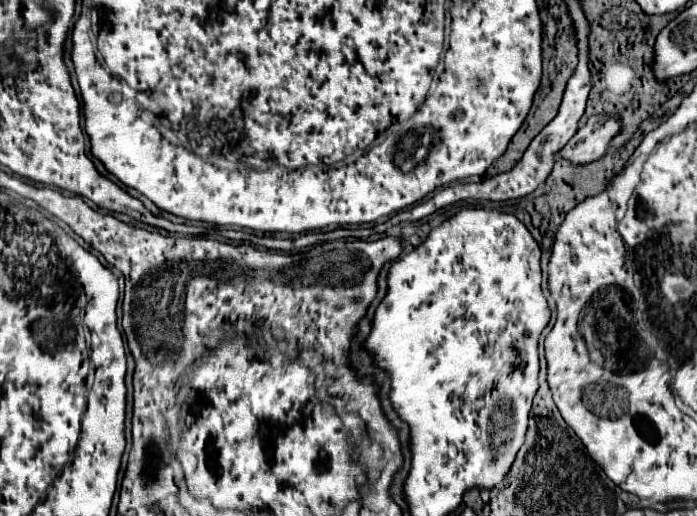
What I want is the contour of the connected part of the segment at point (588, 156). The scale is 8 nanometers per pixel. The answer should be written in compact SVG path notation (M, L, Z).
M588 118L586 124L578 128L578 132L568 140L568 144L556 154L562 160L568 160L570 164L588 164L606 154L606 146L616 134L618 126L614 118Z

